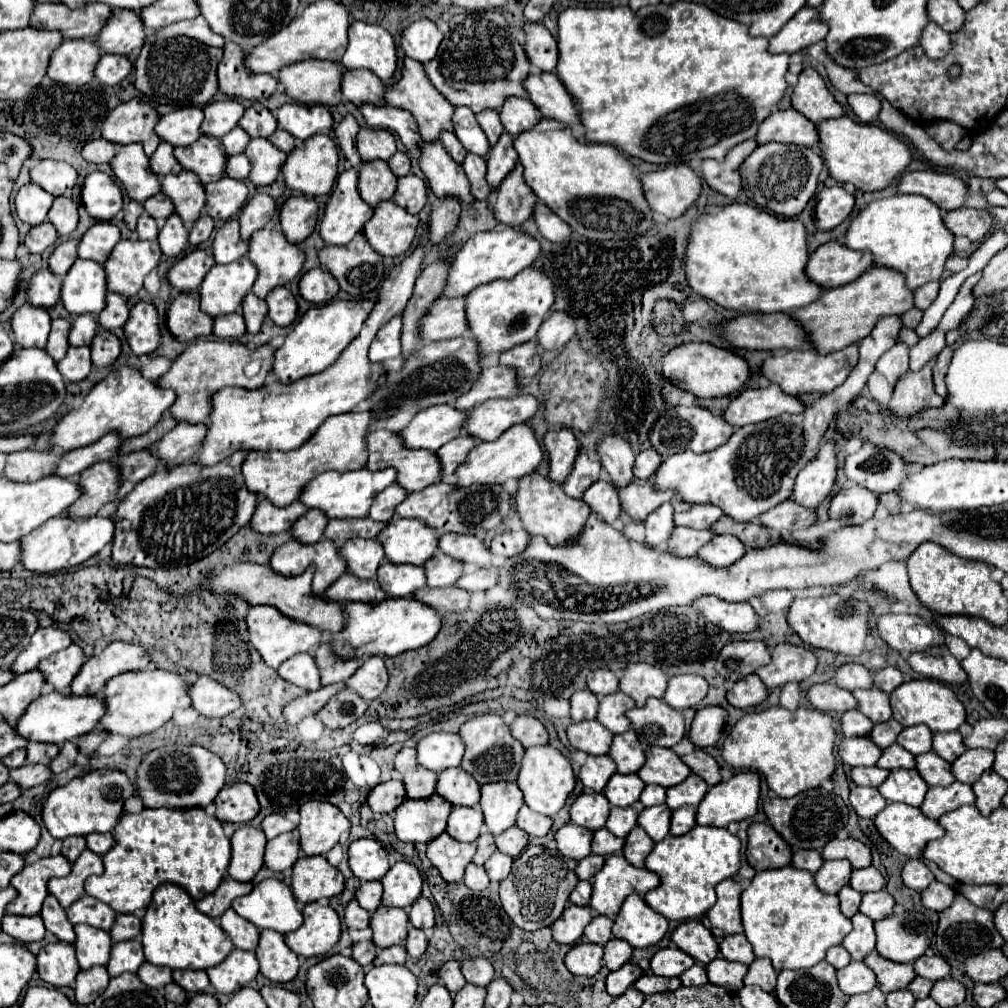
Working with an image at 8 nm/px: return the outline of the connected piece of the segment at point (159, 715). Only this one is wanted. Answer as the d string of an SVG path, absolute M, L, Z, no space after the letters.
M145 669L139 673L123 673L107 681L101 697L107 705L105 715L99 725L109 735L125 735L139 737L157 731L163 723L171 719L177 709L189 707L189 695L185 693L189 685L185 685L183 677L177 673L169 673L163 669Z

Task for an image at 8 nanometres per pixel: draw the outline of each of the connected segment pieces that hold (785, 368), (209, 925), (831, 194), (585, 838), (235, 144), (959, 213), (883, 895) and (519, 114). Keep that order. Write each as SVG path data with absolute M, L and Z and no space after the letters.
M849 345L841 351L819 355L813 349L805 351L787 351L781 355L773 355L763 361L761 373L771 381L777 383L785 393L789 395L803 395L803 393L831 393L837 385L843 385L849 377L851 369L857 365L859 359L859 347Z
M161 885L143 917L145 959L153 965L171 969L209 969L221 963L233 949L225 931L205 913L197 911L195 901L177 885Z
M839 185L825 187L817 195L817 203L813 209L813 221L819 229L829 231L849 217L853 205L855 205L855 197L849 195L843 187Z
M567 823L555 833L555 839L557 839L557 847L563 855L567 855L575 861L581 861L591 853L593 831L579 827L575 823Z
M241 127L233 129L229 135L225 135L225 137L221 139L221 143L225 145L227 155L237 155L237 153L243 153L249 141L251 141L251 137L249 137L249 135L247 135Z
M961 207L961 209L953 209L953 211L945 213L943 221L953 235L965 235L971 241L979 241L989 231L991 215L987 211Z
M883 889L877 893L865 893L859 911L863 915L871 917L873 921L877 921L877 919L885 919L885 917L893 915L893 905L895 905L895 899Z
M507 97L505 103L497 109L497 113L505 131L511 135L523 133L523 129L533 127L541 117L527 97Z

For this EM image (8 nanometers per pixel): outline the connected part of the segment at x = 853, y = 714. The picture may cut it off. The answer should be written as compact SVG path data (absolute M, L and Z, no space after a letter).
M859 709L843 713L843 719L841 719L841 731L845 737L865 737L871 733L873 725L875 723L869 717L865 717Z

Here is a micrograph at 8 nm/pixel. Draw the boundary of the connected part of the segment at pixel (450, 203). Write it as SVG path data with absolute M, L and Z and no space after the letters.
M455 197L441 199L441 205L435 207L431 213L431 241L433 243L441 243L449 235L453 235L453 231L457 227L459 211L461 211L459 199L455 199Z

